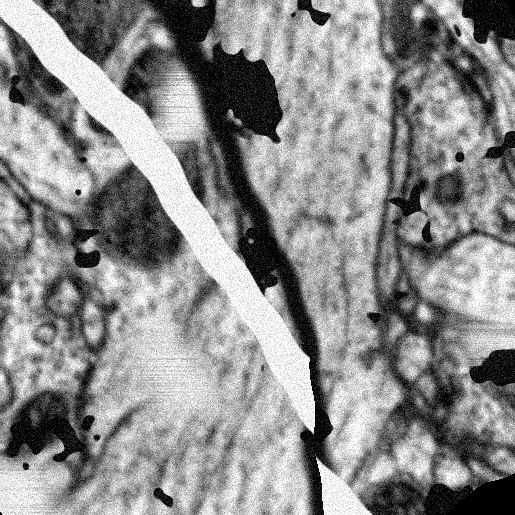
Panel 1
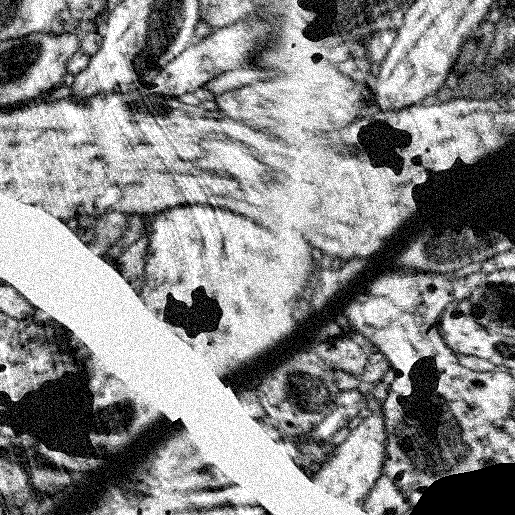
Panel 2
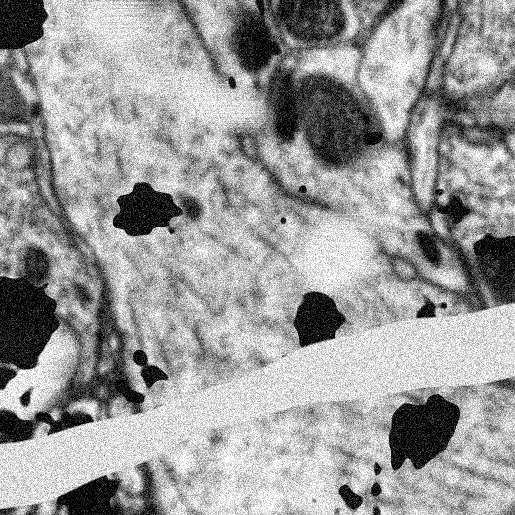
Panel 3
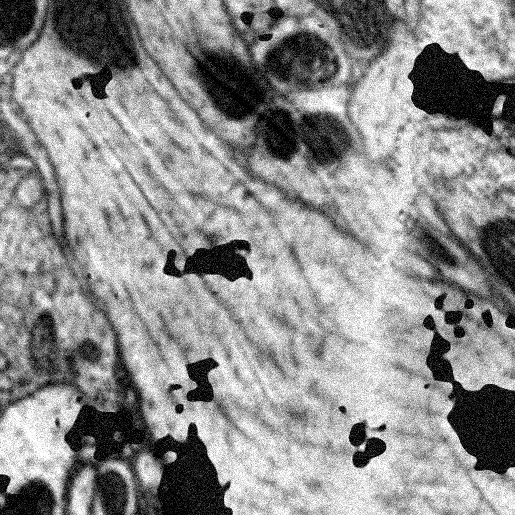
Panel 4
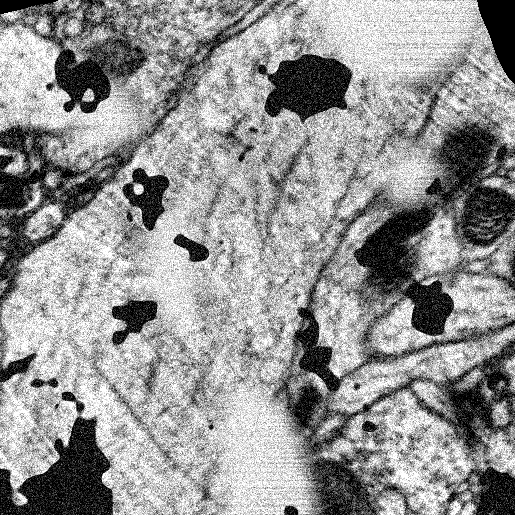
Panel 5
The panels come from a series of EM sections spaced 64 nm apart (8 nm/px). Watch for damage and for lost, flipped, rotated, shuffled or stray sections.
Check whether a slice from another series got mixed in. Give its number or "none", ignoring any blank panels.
2

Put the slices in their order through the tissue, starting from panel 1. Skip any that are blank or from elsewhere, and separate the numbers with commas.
1, 3, 4, 5

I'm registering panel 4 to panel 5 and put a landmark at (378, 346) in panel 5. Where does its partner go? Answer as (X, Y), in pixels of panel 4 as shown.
(380, 163)

